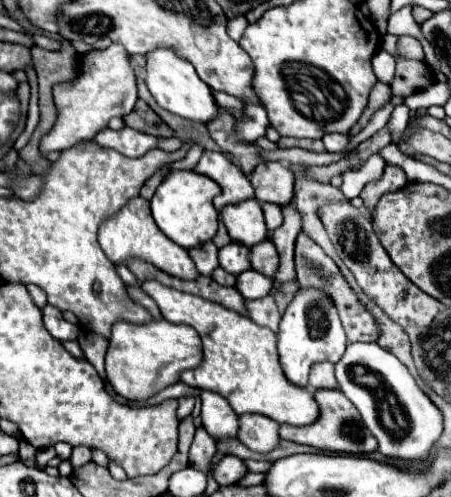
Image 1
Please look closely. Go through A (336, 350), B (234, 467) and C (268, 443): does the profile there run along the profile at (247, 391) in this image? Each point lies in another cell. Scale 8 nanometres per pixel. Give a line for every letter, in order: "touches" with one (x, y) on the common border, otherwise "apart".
A: touches (280, 367)
B: apart
C: touches (261, 415)

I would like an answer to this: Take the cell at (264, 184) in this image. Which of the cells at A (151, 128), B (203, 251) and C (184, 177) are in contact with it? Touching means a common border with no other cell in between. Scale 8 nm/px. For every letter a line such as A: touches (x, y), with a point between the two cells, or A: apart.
A: apart
B: apart
C: apart

